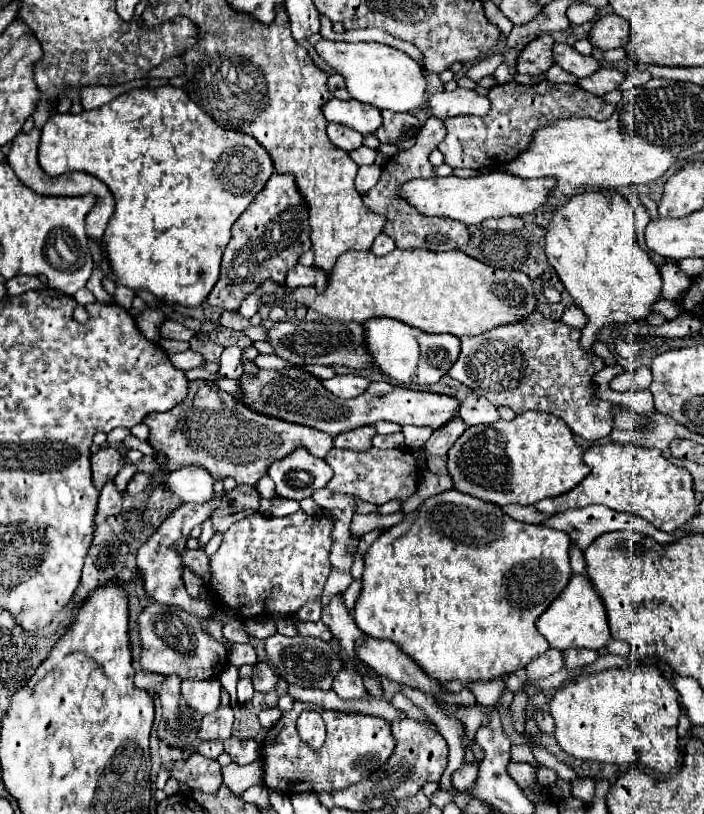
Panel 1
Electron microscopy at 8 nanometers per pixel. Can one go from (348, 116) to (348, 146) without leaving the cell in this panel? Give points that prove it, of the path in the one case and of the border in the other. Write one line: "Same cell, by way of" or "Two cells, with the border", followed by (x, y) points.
Two cells, with the border (328, 123), (342, 124), (343, 126), (347, 126), (347, 128), (351, 128), (351, 130), (356, 130), (357, 132), (364, 134), (364, 136)

